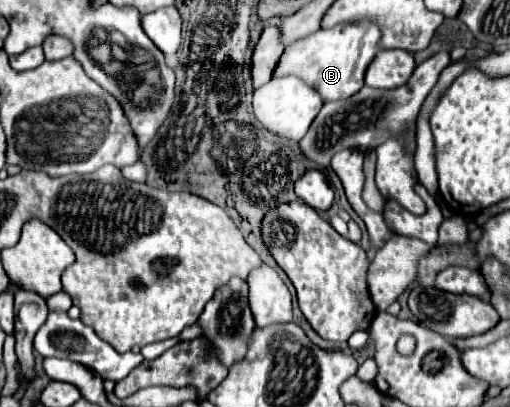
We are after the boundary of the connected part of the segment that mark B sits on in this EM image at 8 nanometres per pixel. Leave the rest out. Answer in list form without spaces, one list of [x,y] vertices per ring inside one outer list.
[[[350,22],[328,30],[316,30],[308,38],[302,38],[284,50],[284,56],[280,56],[280,62],[276,64],[274,76],[298,76],[302,82],[312,86],[324,102],[350,98],[362,88],[364,72],[378,52],[378,42],[380,30],[372,22]]]

